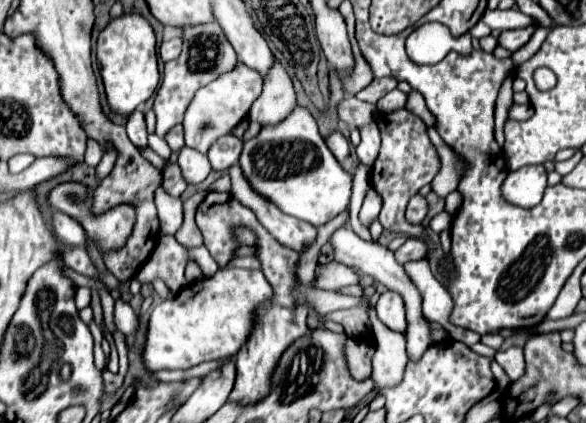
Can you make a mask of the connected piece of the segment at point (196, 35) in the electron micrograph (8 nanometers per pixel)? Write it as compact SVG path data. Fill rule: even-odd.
M217 22L205 24L205 26L201 24L197 28L185 28L183 52L177 60L171 60L169 64L165 64L163 80L161 80L161 84L157 88L157 94L155 94L155 102L153 102L153 110L157 114L155 134L159 138L165 138L165 134L175 124L181 124L185 108L193 100L195 92L201 86L209 84L209 80L217 78L221 72L229 72L229 68L233 68L233 64L237 64L237 54L233 52L231 44L225 40L225 34L221 32Z

